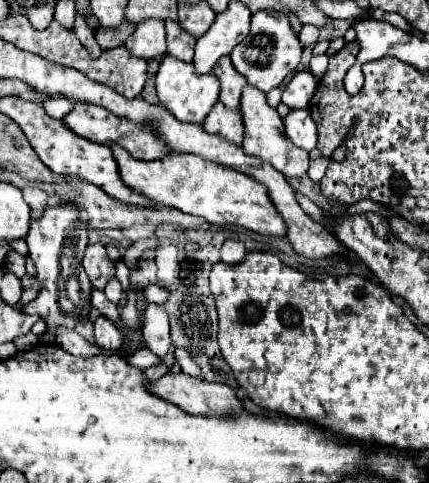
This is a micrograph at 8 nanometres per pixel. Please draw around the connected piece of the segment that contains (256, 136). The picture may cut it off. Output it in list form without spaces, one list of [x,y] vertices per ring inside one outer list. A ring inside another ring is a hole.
[[[246,86],[242,92],[242,120],[244,120],[244,142],[242,148],[248,156],[260,158],[262,162],[272,164],[278,172],[282,172],[286,178],[292,176],[304,176],[308,170],[308,152],[294,146],[286,134],[284,134],[284,126],[282,126],[282,118],[278,116],[278,112],[274,108],[270,108],[266,104],[264,92],[254,90],[252,86]]]

